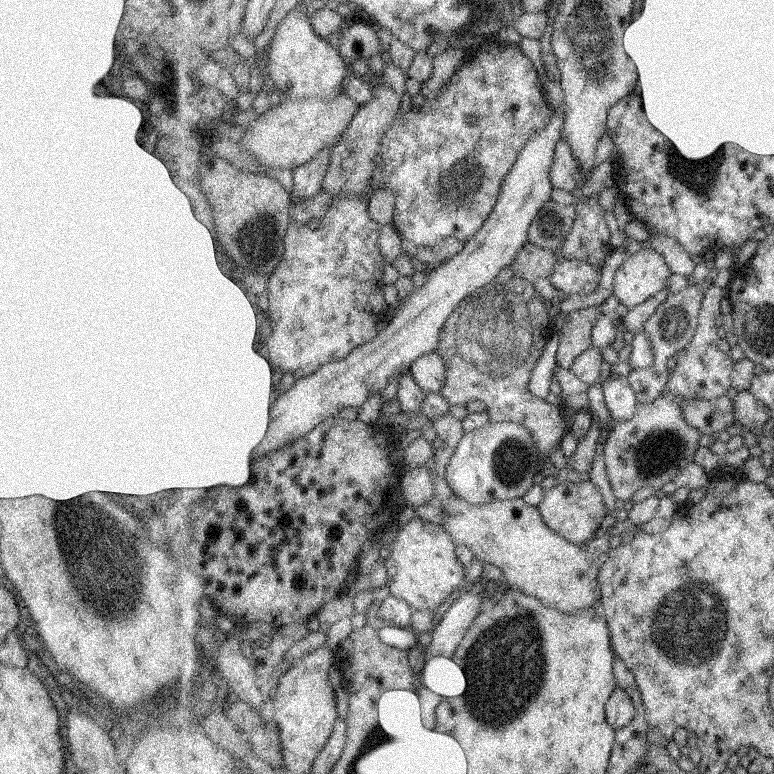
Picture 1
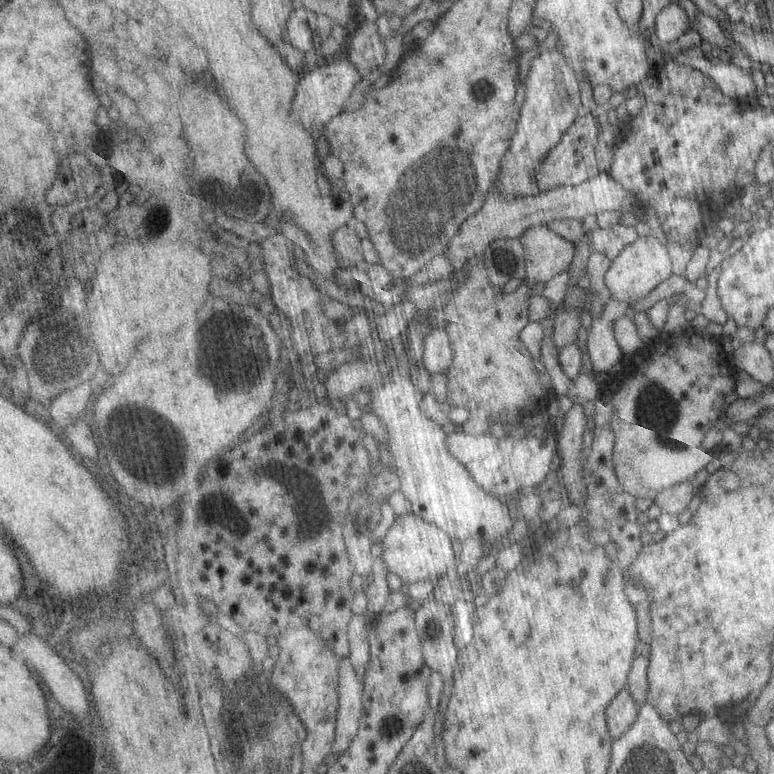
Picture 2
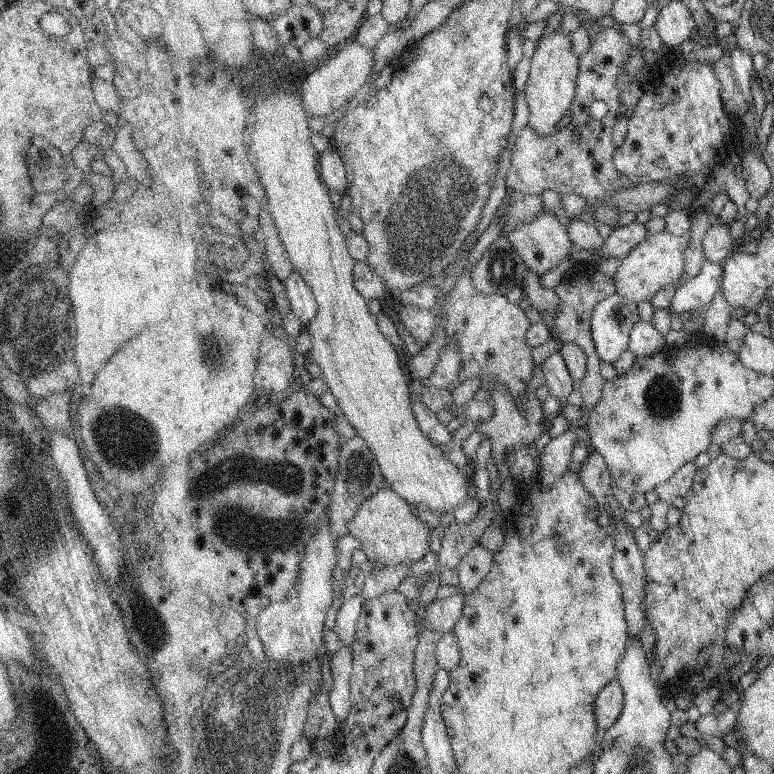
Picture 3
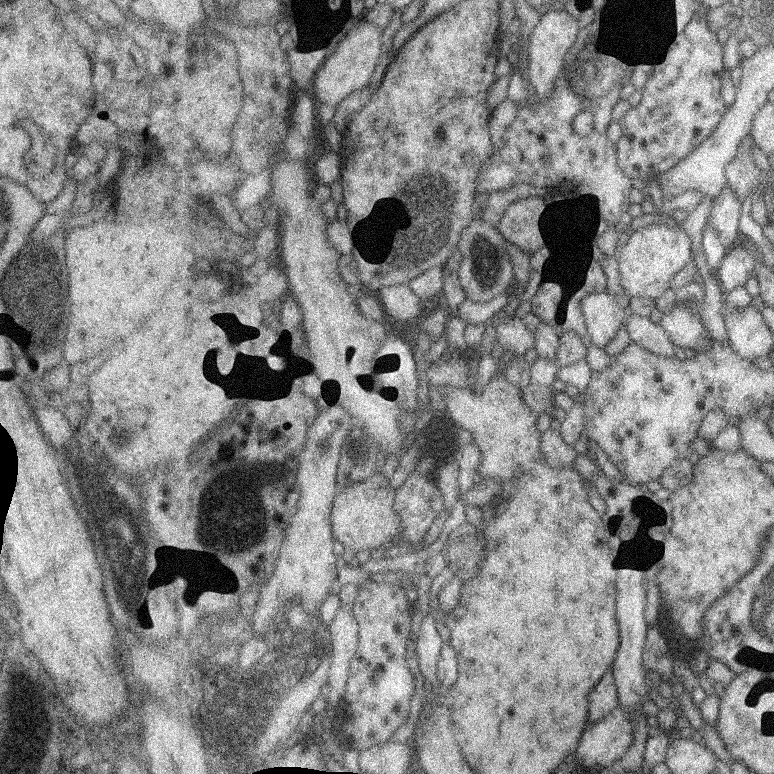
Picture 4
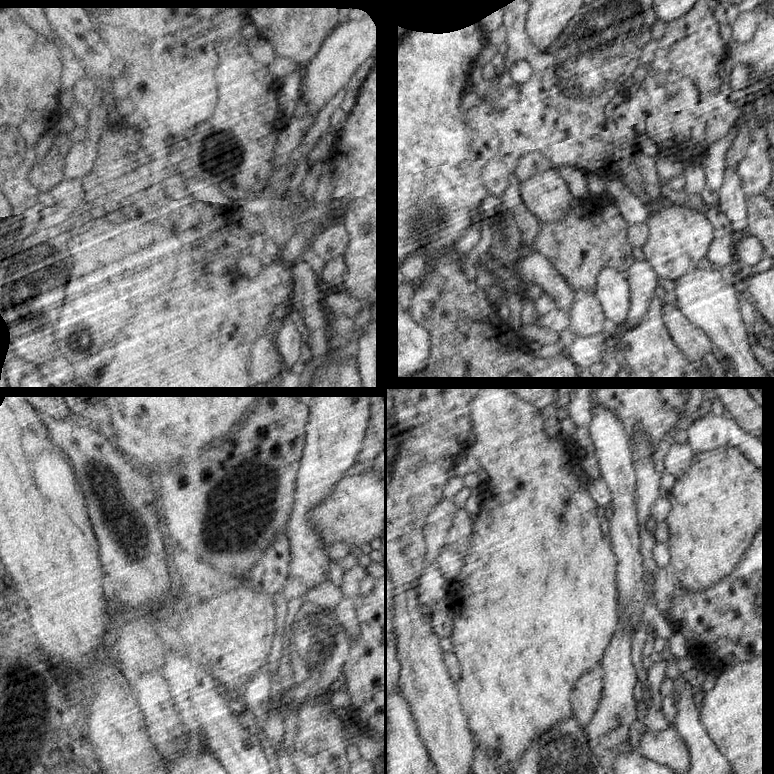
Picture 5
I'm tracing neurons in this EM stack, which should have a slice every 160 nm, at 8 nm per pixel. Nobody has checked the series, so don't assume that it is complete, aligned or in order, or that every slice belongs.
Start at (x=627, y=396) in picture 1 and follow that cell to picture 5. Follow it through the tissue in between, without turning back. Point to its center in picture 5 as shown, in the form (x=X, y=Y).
(x=613, y=287)

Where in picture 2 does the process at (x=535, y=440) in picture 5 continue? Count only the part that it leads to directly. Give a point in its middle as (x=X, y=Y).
(x=527, y=723)

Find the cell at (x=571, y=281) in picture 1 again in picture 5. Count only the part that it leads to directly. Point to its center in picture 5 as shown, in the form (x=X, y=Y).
(x=547, y=194)

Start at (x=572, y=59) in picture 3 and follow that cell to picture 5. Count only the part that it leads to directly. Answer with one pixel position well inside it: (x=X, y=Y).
(x=552, y=11)

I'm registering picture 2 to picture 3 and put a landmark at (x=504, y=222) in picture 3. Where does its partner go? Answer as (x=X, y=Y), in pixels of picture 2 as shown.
(x=494, y=217)

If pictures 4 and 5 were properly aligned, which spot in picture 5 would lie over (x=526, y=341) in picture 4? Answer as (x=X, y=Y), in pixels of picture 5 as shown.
(x=551, y=328)

